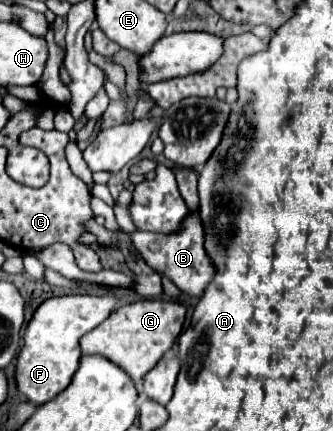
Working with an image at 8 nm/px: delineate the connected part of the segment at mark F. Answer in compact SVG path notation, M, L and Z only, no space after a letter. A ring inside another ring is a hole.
M76 294L76 296L60 296L48 298L42 306L34 312L26 334L24 346L18 354L16 366L16 386L20 394L24 394L34 404L44 404L58 396L72 380L74 372L78 370L82 350L80 338L102 324L118 304L118 296L90 296L90 294Z

